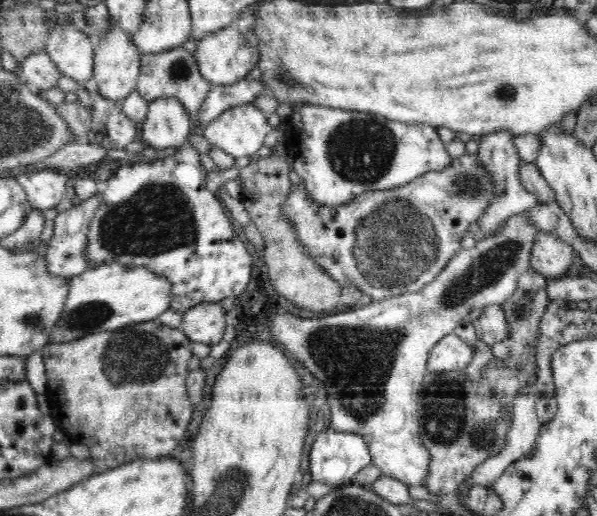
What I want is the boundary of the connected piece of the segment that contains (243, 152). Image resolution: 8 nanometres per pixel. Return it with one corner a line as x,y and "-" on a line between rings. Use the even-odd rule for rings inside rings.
253,103
234,106
222,112
200,132
212,144
231,154
235,159
255,154
264,145
264,138
274,129
268,123
268,113
254,106

